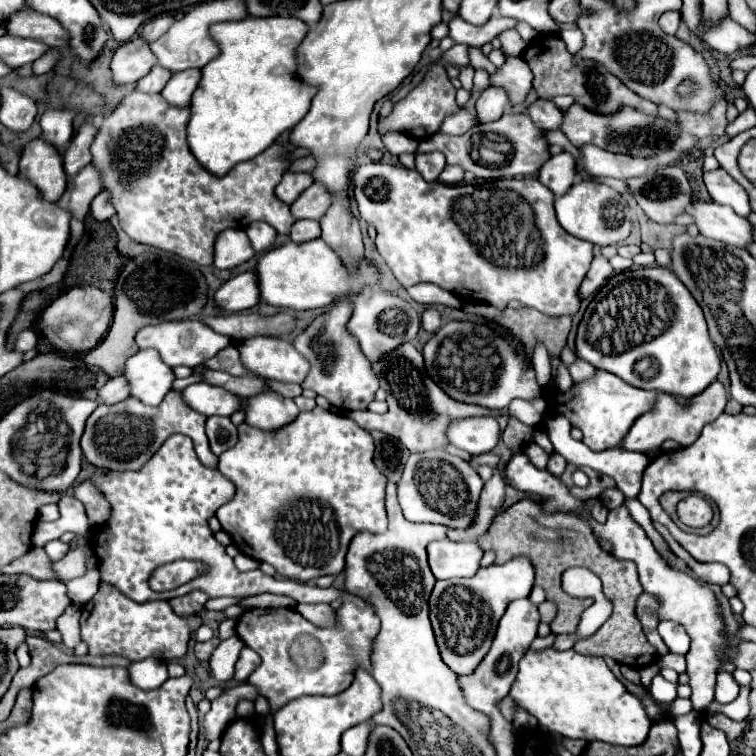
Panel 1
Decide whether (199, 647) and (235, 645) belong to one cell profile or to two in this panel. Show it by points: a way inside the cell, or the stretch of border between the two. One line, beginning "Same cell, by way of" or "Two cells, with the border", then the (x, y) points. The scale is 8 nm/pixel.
Two cells, with the border (205, 665), (207, 661), (211, 658), (212, 652), (220, 645), (220, 642)

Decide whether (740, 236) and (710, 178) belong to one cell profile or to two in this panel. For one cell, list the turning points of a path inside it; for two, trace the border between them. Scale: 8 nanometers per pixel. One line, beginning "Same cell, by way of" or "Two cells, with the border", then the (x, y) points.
Two cells, with the border (711, 201), (717, 202), (718, 204), (728, 205), (729, 207), (733, 208), (733, 211), (737, 212), (737, 215), (748, 217)

